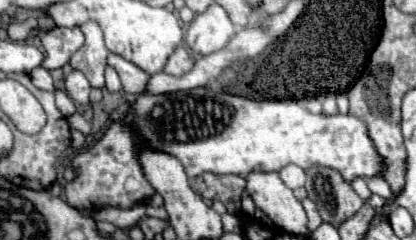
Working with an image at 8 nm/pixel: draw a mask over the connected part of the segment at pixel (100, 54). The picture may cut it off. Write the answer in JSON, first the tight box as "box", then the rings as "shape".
{"box":[70,20,108,88],"shape":[[[94,20],[84,22],[80,28],[86,36],[86,42],[78,52],[74,52],[74,56],[70,58],[70,64],[72,64],[72,68],[82,70],[94,88],[102,88],[106,56],[108,56],[108,48],[102,38],[102,28]]]}

